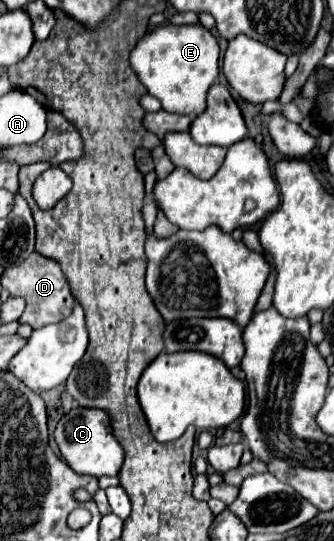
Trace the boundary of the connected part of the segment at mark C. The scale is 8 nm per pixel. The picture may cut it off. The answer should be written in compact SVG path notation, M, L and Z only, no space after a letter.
M74 407L70 413L66 413L54 431L54 441L60 449L60 455L64 461L76 471L92 477L102 477L102 475L118 475L122 461L124 461L124 449L112 435L110 419L106 411L100 409L82 409Z

